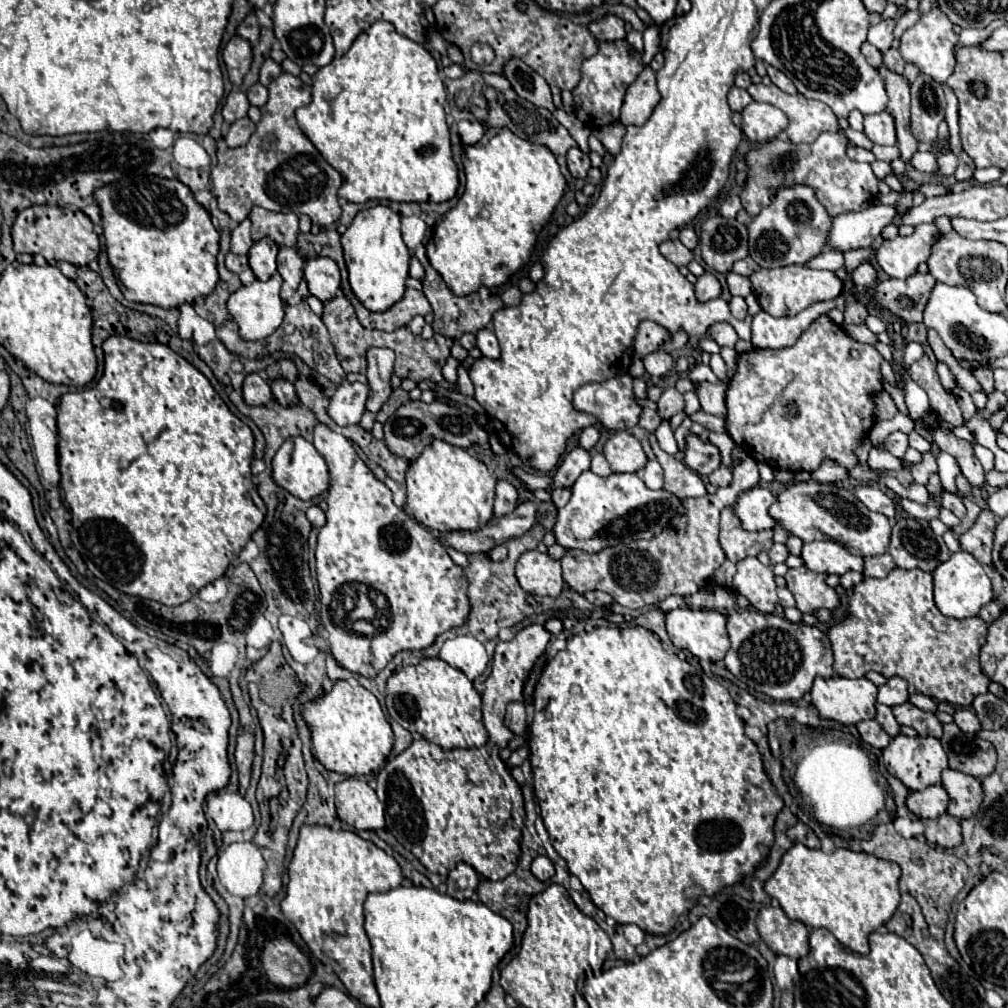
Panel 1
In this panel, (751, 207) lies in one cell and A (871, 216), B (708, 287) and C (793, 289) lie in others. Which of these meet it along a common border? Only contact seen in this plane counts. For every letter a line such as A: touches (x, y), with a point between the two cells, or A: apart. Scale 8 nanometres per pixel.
A: touches (848, 212)
B: apart
C: apart

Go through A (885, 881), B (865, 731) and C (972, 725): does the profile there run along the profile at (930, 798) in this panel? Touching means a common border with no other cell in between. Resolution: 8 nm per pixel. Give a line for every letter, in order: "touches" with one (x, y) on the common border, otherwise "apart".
A: apart
B: apart
C: apart

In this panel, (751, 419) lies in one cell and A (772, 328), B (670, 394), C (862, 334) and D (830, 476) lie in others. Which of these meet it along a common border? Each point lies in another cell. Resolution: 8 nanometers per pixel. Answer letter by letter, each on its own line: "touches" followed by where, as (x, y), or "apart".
A: touches (795, 341)
B: apart
C: touches (853, 338)
D: touches (831, 458)

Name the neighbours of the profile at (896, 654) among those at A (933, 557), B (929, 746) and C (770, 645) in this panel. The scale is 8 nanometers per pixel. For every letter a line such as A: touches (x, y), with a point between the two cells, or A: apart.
A: touches (914, 568)
B: apart
C: touches (831, 653)

